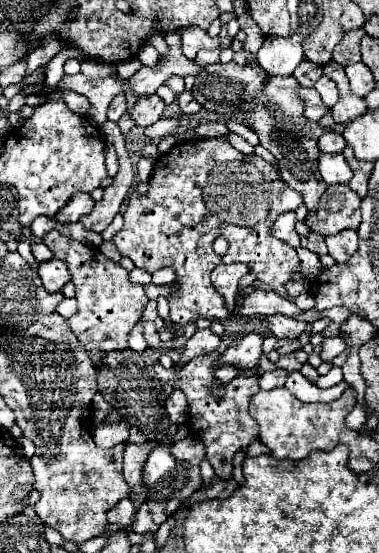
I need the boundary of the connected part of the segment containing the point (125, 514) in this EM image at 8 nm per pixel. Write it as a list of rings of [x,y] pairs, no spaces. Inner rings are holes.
[[[122,498],[110,512],[108,512],[108,522],[110,524],[122,524],[122,526],[132,526],[136,516],[136,508],[130,498]]]

